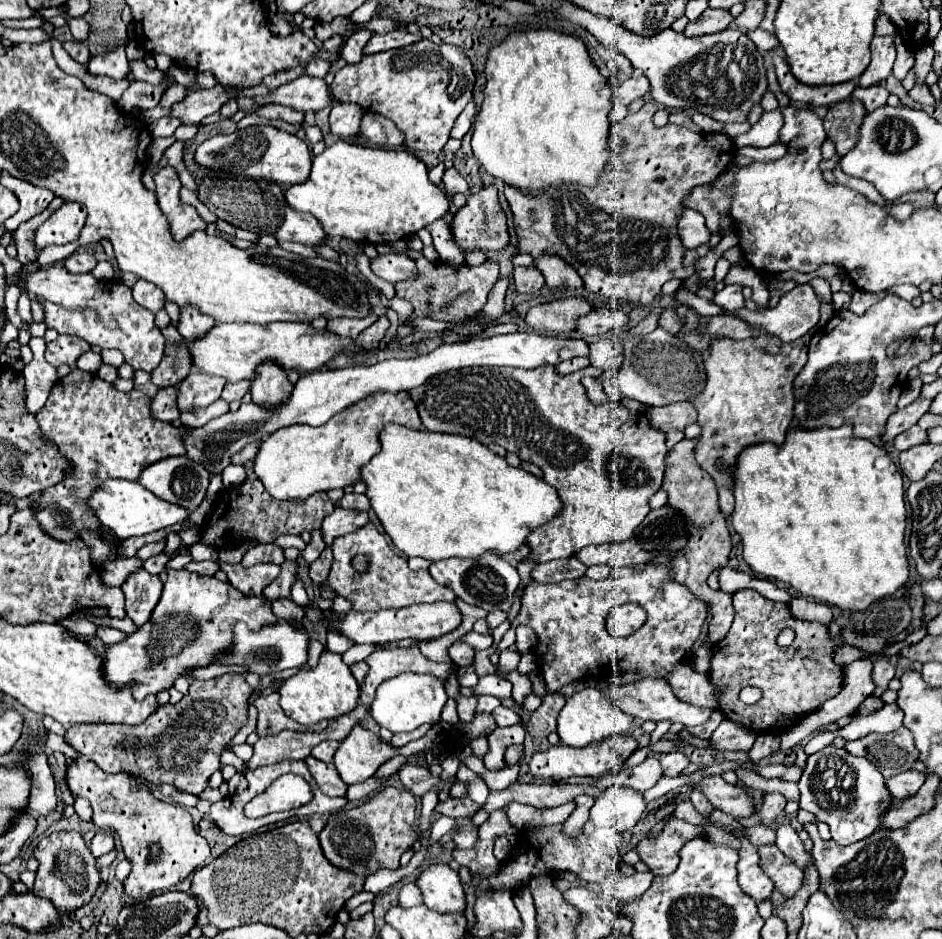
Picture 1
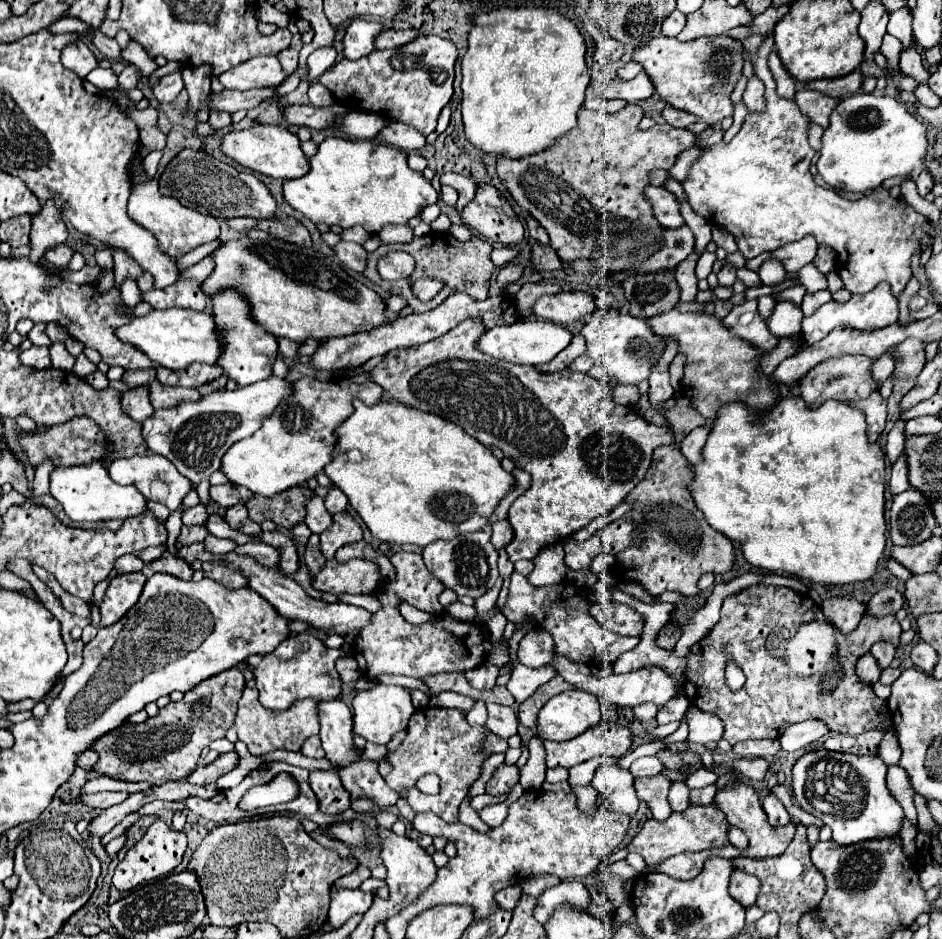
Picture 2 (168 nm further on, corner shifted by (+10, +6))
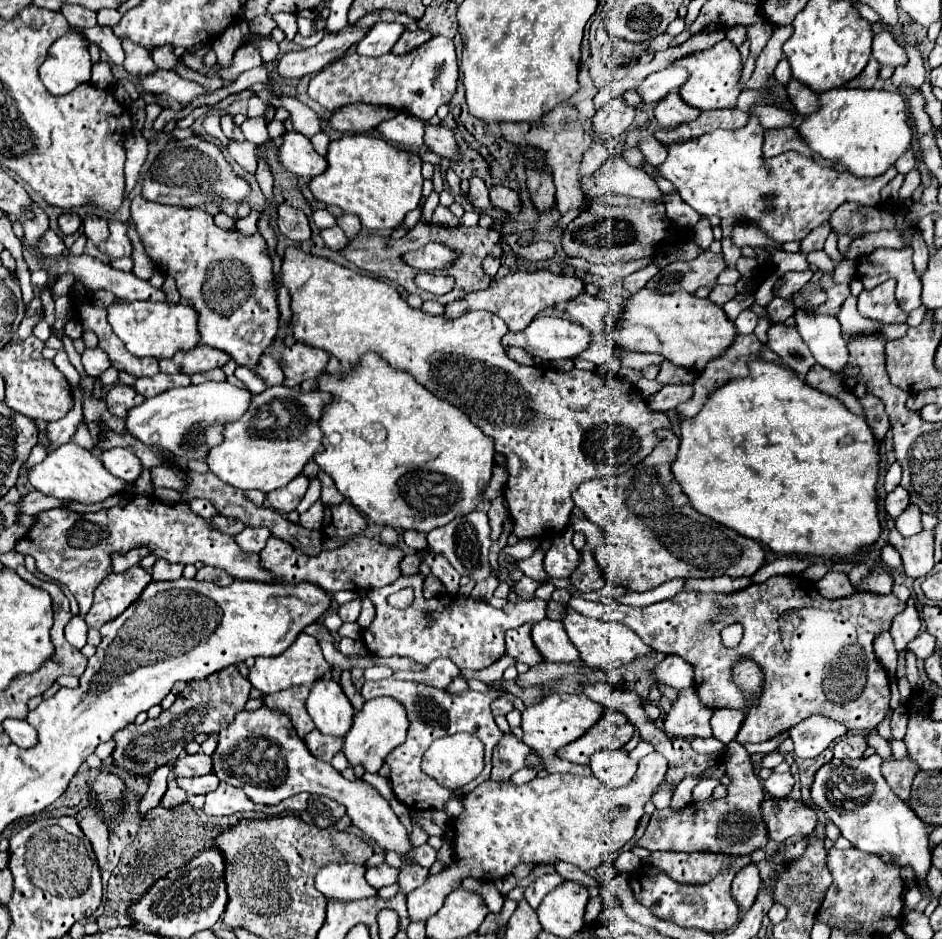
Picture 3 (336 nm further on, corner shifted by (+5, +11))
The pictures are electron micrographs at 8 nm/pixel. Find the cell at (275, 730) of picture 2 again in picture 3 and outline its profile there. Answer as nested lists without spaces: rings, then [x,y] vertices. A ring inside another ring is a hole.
[[[292,687],[288,691],[272,693],[272,695],[264,695],[256,689],[250,691],[250,699],[262,699],[264,707],[272,707],[274,711],[284,711],[286,715],[290,715],[290,721],[296,733],[300,735],[300,739],[304,739],[314,729],[314,723],[306,711],[308,695],[310,695],[310,687]]]

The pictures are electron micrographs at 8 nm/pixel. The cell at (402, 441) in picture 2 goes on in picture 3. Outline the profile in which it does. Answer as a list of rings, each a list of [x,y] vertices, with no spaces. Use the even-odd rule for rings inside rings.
[[[368,353],[358,369],[348,371],[346,379],[322,373],[318,377],[318,387],[332,393],[334,401],[326,407],[320,419],[326,451],[316,455],[314,461],[336,481],[344,499],[362,511],[368,521],[380,527],[428,533],[450,523],[458,515],[464,517],[476,511],[484,501],[484,489],[492,479],[496,455],[492,439],[486,437],[468,415],[434,397],[408,373],[394,371],[378,355]]]

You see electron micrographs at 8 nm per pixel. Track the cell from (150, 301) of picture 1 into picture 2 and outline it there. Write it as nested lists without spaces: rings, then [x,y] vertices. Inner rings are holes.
[[[121,248],[113,250],[113,260],[115,260],[115,288],[119,288],[127,276],[137,280],[139,274],[143,272],[139,268],[139,264],[127,252],[123,252]]]

